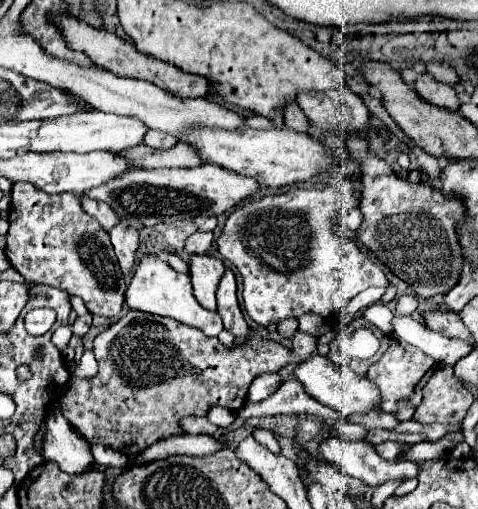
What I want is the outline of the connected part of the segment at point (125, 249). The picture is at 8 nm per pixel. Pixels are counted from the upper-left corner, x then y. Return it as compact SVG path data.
M120 217L118 225L114 225L110 229L110 239L112 239L112 245L114 245L122 271L128 273L134 263L134 253L138 249L138 231L132 225L128 225L126 219Z

